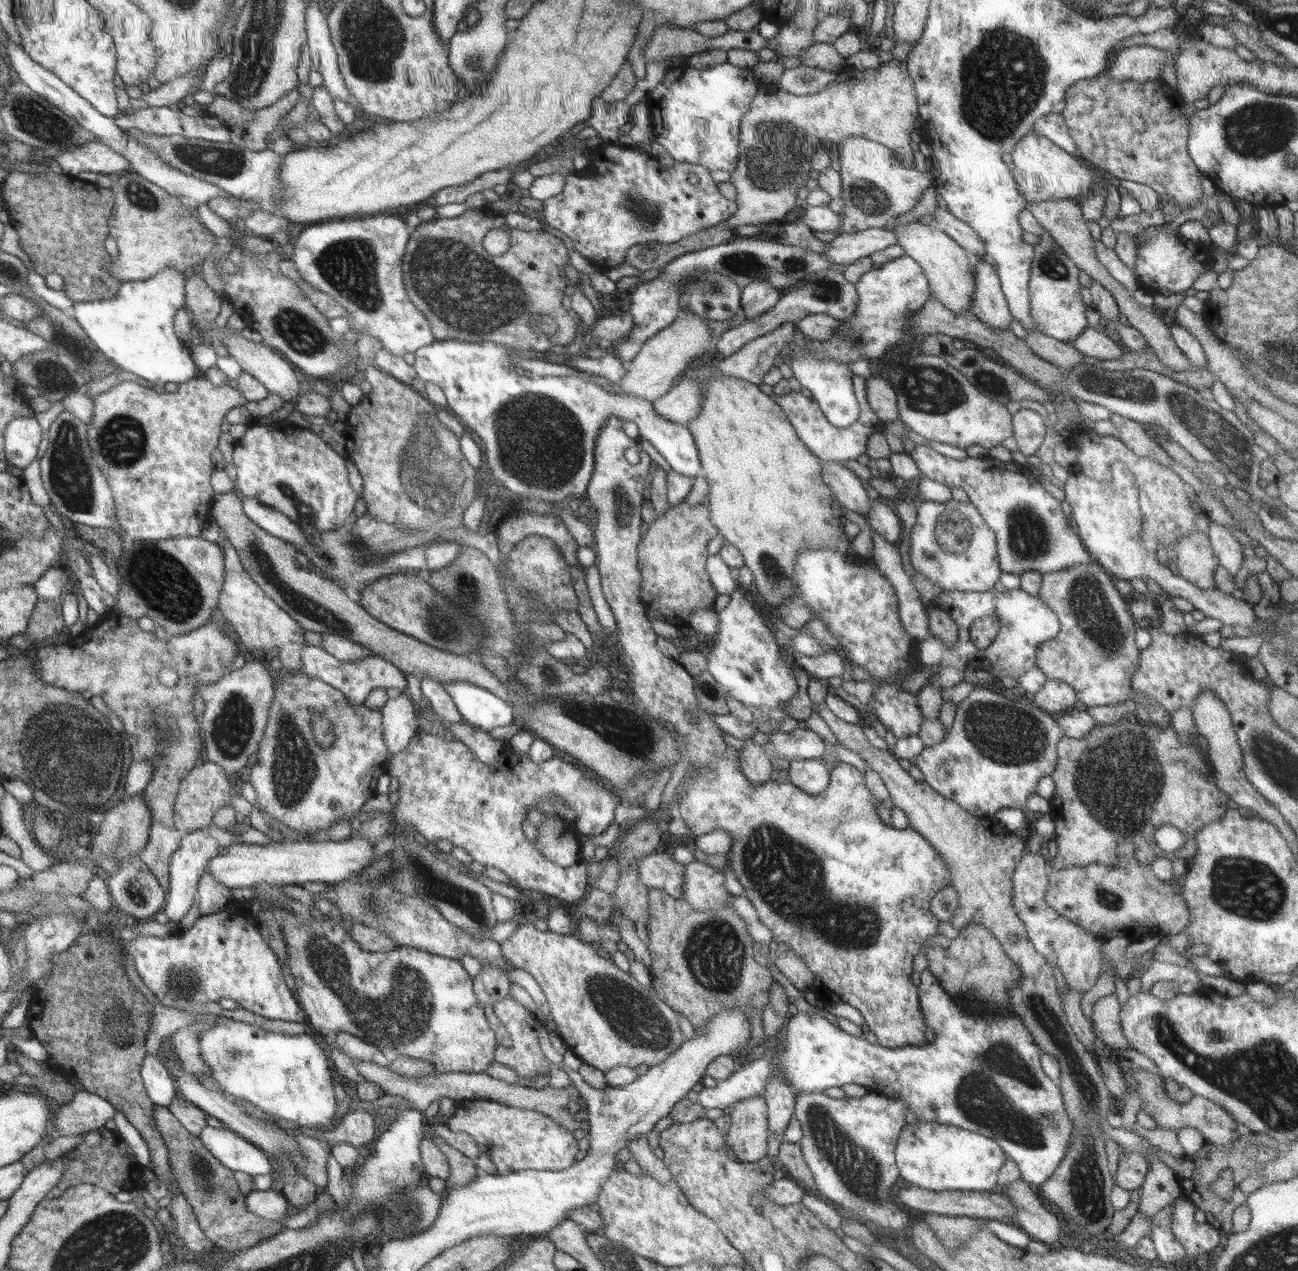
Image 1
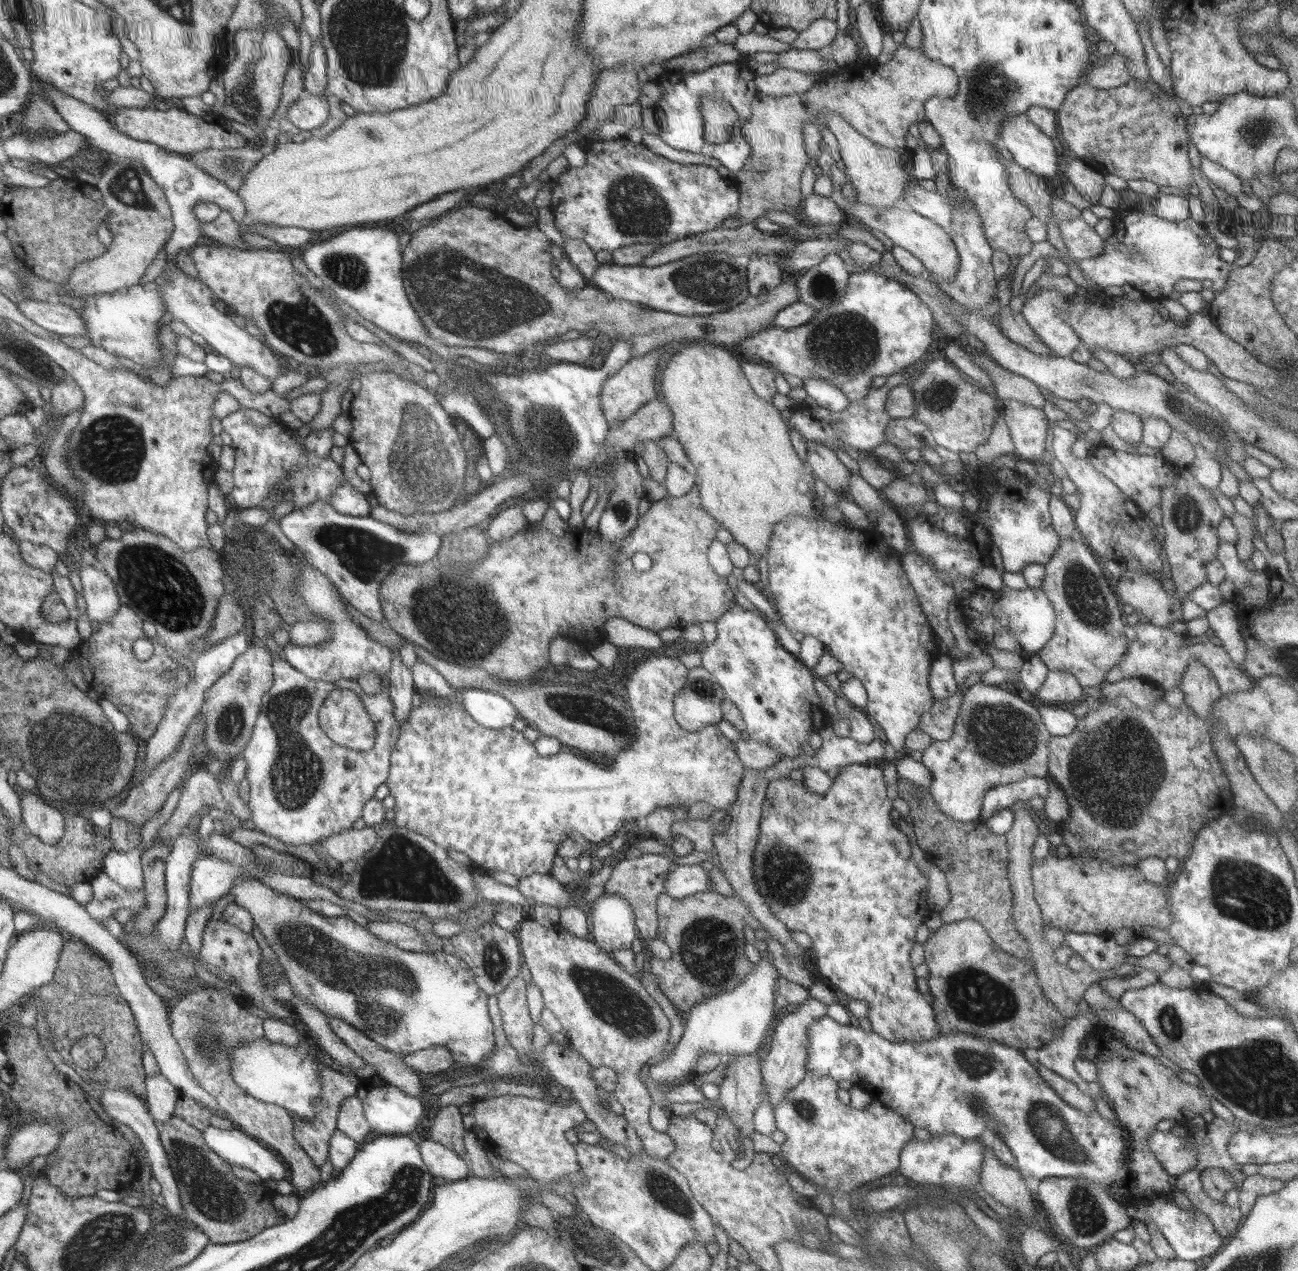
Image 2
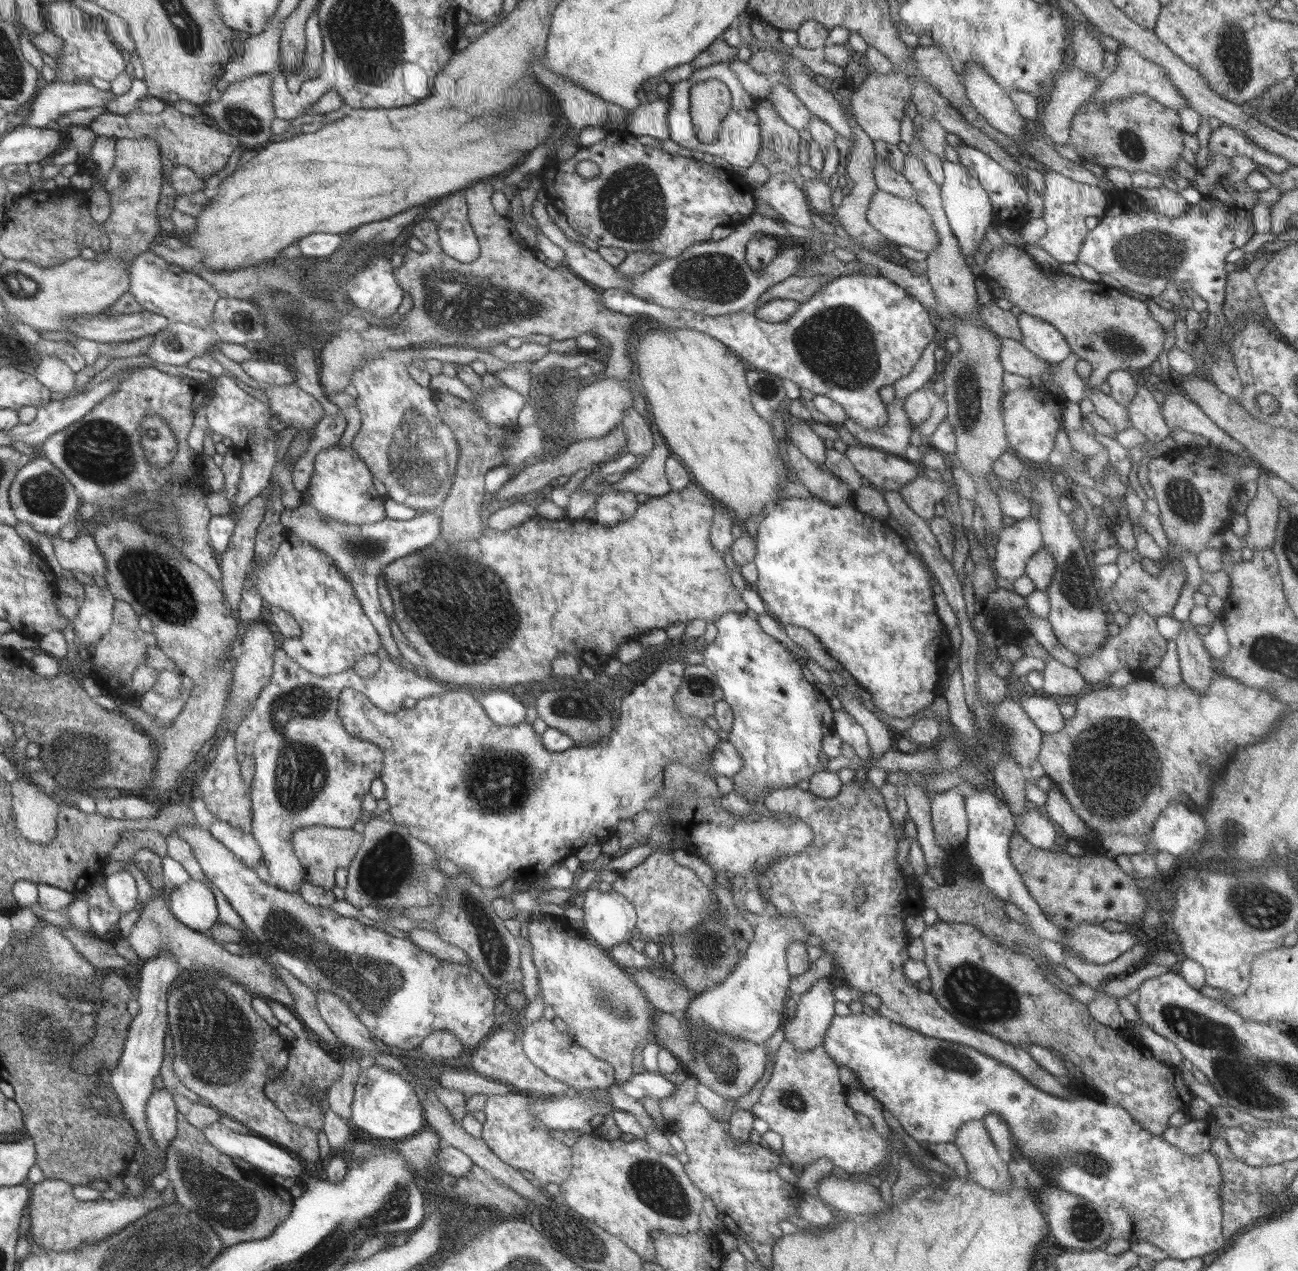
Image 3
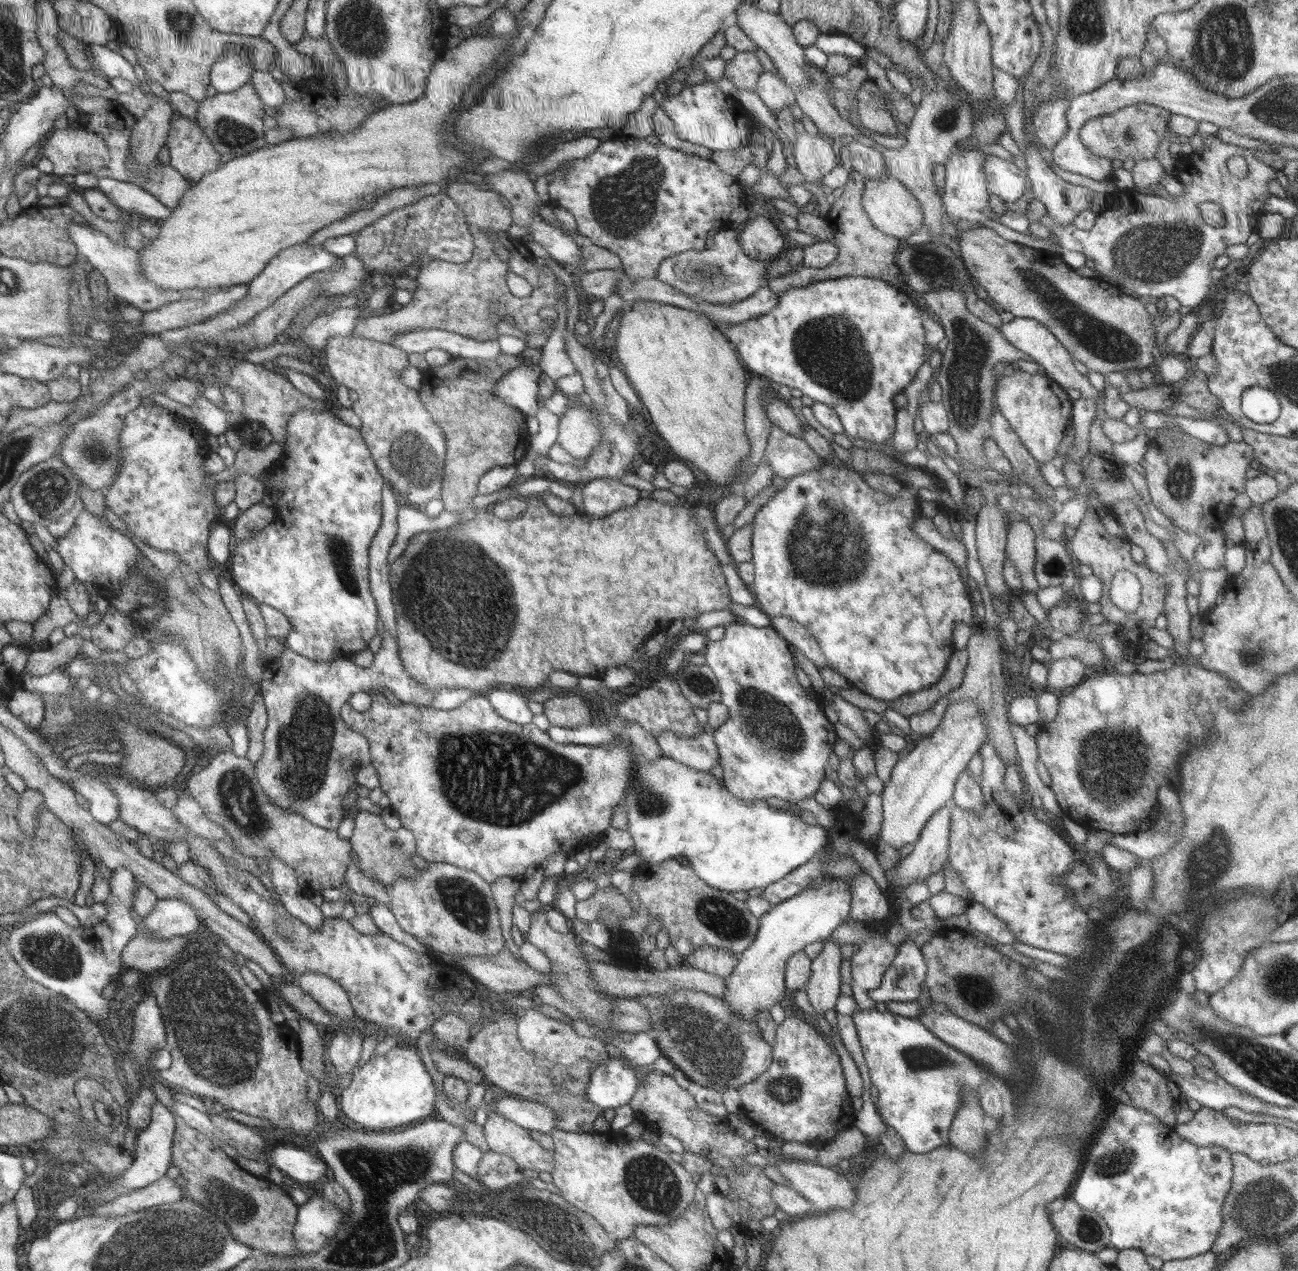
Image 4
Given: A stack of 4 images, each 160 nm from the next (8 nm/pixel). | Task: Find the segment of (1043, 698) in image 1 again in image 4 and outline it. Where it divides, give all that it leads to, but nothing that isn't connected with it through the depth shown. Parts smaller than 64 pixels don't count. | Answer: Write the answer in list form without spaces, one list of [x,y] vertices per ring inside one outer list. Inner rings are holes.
[[[1068,657],[1048,663],[1046,688],[1050,692],[1059,692],[1064,688],[1080,684],[1089,671],[1077,658]]]

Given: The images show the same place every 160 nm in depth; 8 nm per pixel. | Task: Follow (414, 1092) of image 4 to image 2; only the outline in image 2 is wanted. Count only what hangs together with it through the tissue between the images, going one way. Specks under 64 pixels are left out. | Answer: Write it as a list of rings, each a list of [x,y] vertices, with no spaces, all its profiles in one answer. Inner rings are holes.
[[[379,1075],[360,1078],[355,1095],[362,1100],[364,1118],[376,1134],[386,1136],[410,1134],[424,1114],[424,1106],[418,1098],[400,1090],[400,1087],[392,1086]]]

